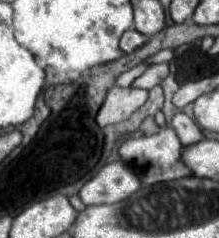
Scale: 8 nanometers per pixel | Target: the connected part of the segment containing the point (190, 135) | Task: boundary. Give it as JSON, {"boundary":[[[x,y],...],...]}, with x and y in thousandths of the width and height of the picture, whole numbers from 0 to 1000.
{"boundary":[[[836,471],[799,479],[799,496],[781,504],[781,529],[799,538],[817,588],[836,613],[863,613],[863,605],[900,605],[900,588],[927,588],[927,563],[918,563],[918,538],[890,521],[890,504],[872,504],[863,487],[845,487]]]}

